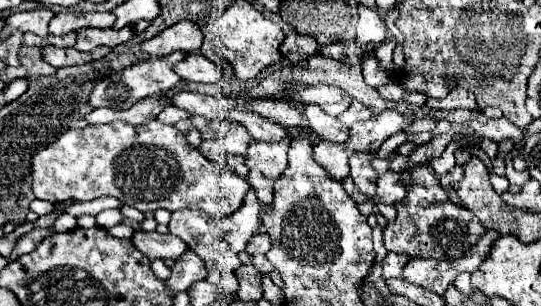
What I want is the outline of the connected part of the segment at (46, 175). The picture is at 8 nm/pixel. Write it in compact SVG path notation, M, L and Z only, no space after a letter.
M157 118L141 126L133 126L127 122L113 122L101 126L87 126L81 130L67 130L55 142L51 142L33 156L31 176L33 176L35 198L53 204L63 200L95 200L101 196L115 196L121 200L121 204L127 204L141 212L149 212L149 210L155 212L159 208L171 212L179 208L197 208L217 220L223 220L231 212L235 212L249 190L247 180L239 178L233 170L219 168L213 160L209 160L197 148L193 148L185 140L185 134L181 134L171 124L159 122Z

